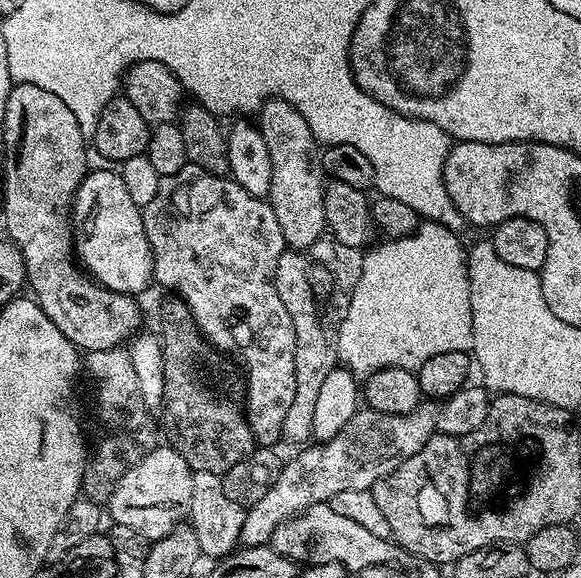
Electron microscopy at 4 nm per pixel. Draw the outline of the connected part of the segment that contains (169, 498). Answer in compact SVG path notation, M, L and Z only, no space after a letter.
M155 446L144 453L137 463L130 466L119 478L115 490L107 501L107 516L113 524L128 526L143 534L147 541L163 538L188 517L191 506L191 488L194 472L171 446Z

